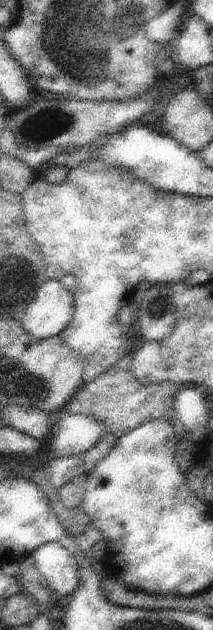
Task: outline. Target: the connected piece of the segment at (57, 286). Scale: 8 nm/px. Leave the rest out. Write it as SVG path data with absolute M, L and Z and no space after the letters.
M47 279L21 317L22 327L36 339L61 334L74 319L74 303L74 293L68 291L61 280Z

